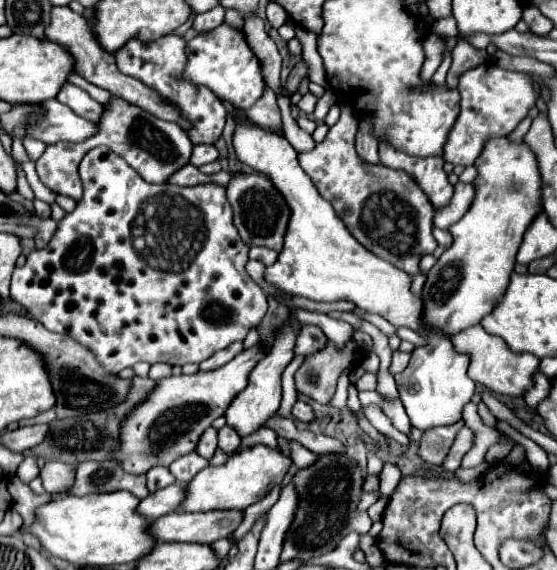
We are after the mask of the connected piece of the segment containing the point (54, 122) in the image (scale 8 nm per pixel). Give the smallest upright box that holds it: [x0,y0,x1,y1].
[28,100,96,144]

